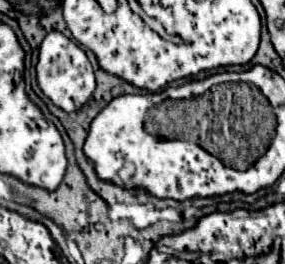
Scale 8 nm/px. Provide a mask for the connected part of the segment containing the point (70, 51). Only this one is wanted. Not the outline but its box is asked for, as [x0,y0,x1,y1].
[35,32,95,112]

